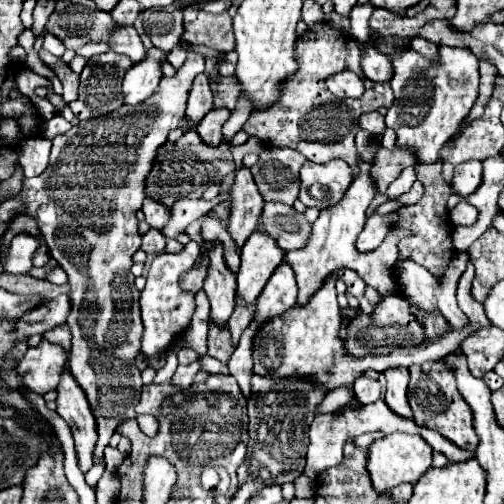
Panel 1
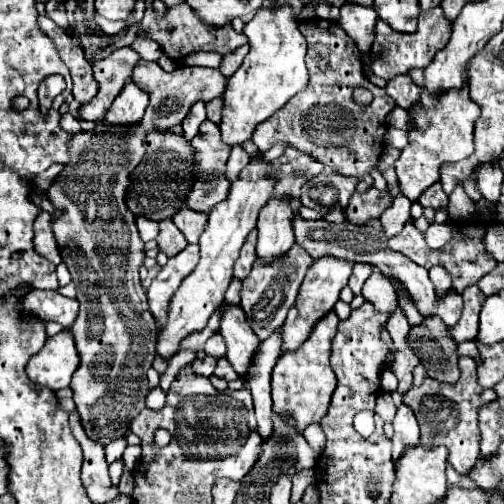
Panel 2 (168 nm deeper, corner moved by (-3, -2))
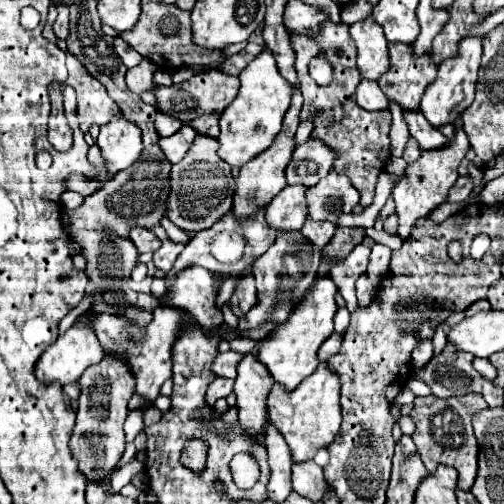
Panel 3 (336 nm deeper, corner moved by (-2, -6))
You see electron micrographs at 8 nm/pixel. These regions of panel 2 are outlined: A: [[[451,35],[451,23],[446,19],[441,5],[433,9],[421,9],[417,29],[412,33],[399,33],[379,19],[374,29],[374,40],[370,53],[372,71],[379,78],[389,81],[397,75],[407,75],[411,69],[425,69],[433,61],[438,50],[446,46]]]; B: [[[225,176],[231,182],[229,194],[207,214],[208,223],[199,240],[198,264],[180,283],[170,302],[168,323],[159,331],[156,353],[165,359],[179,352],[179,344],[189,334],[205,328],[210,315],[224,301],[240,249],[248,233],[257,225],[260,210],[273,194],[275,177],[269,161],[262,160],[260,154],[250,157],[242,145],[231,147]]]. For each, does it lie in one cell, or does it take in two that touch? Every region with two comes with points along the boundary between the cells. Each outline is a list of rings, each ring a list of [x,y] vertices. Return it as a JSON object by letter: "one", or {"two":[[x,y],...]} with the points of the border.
{"A":"one","B":{"two":[[251,157],[241,170],[231,183]]}}

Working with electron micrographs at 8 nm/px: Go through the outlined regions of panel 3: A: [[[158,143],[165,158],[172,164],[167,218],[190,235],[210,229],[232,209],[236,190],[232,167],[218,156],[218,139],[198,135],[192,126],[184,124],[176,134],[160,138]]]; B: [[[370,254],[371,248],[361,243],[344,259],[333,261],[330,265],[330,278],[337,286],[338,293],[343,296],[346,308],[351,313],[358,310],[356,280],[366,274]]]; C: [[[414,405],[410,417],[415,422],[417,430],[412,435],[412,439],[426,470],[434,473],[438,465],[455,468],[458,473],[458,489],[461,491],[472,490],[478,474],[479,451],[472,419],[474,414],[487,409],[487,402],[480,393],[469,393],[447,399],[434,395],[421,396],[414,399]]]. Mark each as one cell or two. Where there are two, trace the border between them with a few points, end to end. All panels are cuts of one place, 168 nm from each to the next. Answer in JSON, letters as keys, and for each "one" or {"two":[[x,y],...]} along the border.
{"A":{"two":[[197,134],[181,159],[172,165]]},"B":"one","C":"one"}

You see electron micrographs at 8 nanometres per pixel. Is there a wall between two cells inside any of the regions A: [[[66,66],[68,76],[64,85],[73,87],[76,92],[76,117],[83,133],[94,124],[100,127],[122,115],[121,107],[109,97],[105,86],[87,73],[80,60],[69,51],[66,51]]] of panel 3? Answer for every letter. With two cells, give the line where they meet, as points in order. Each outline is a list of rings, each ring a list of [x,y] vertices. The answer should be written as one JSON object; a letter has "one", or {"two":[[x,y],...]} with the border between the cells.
{"A":"one"}

